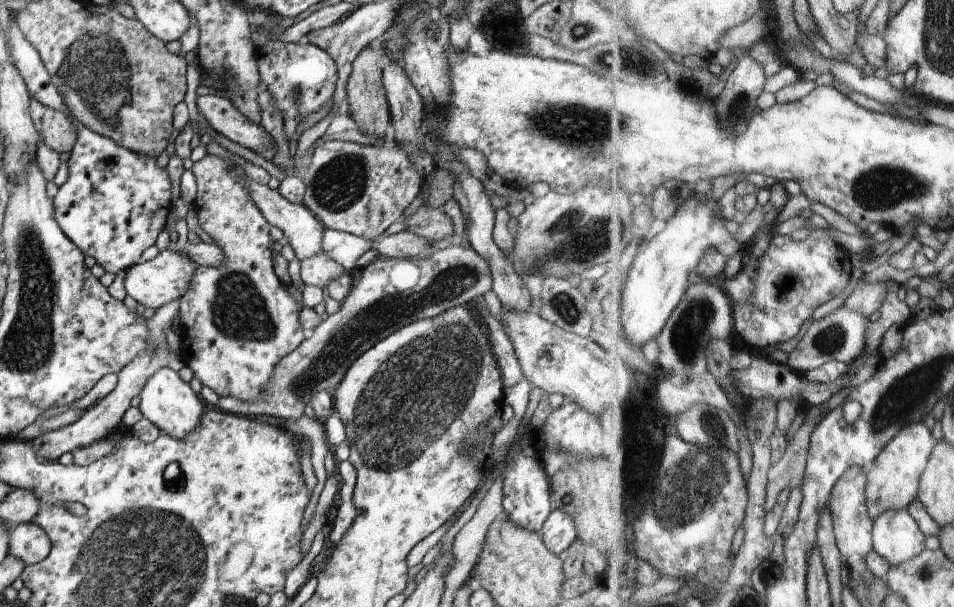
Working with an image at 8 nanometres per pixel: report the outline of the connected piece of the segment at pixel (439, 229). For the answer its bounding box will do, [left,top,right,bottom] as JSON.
[405,206,454,243]

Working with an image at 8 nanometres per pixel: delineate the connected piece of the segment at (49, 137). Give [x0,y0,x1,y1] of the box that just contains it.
[40,108,78,154]

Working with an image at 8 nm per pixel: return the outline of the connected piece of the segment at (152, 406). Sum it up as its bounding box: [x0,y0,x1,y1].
[138,367,209,438]

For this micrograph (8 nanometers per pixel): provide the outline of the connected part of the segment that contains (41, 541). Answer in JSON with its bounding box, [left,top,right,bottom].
[8,521,51,568]

